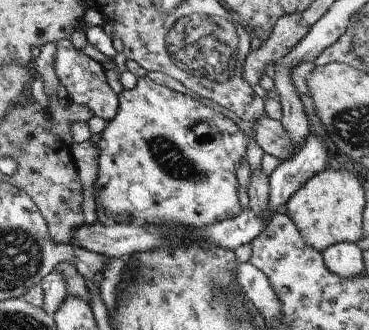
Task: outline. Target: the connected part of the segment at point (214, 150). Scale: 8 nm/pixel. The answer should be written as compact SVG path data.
M144 76L137 78L137 84L131 90L123 90L118 95L118 108L115 117L108 123L107 127L101 132L99 141L99 171L97 172L97 181L94 183L94 189L97 189L97 199L99 207L105 211L105 217L111 223L135 225L153 224L157 221L167 221L167 223L181 223L181 225L194 226L195 228L207 227L221 223L225 219L237 217L241 213L241 202L239 201L239 181L237 179L237 165L241 159L247 161L247 138L245 133L237 126L237 123L229 117L206 107L199 103L197 99L186 96L181 92L174 91L167 86L159 85L149 77Z

